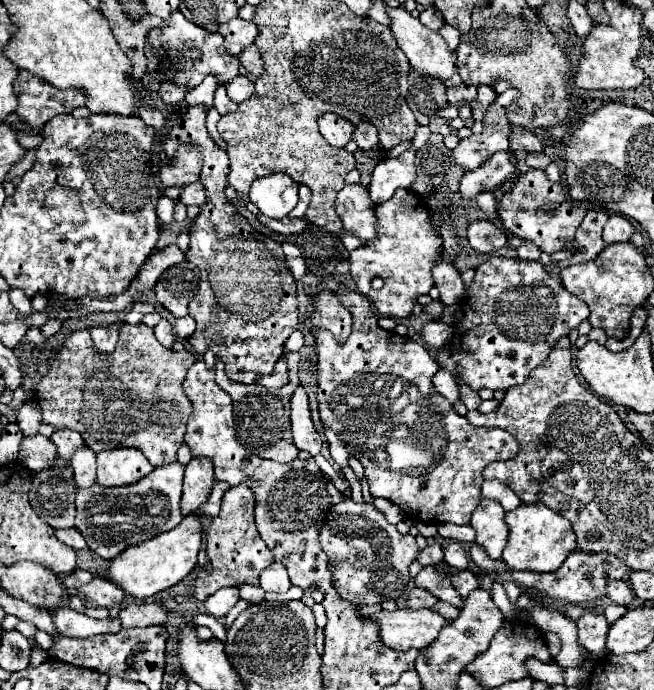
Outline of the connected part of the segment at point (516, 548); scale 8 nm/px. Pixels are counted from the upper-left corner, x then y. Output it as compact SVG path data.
M522 503L518 509L508 511L504 515L504 521L510 529L508 545L502 553L502 561L508 569L530 569L530 571L556 571L566 557L576 549L576 535L572 531L572 523L552 511L550 507L544 507L544 503Z

